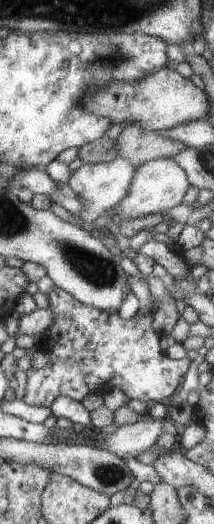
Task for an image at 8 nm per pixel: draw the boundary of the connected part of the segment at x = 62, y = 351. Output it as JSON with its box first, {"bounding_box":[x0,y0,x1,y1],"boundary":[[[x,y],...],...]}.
{"bounding_box":[22,286,192,407],"boundary":[[[58,286],[52,287],[48,293],[52,313],[56,313],[56,321],[52,323],[52,329],[45,332],[39,338],[44,345],[44,352],[48,354],[48,363],[38,370],[28,369],[26,371],[26,393],[22,397],[28,405],[53,407],[56,399],[64,395],[82,401],[90,393],[104,396],[113,389],[123,389],[131,399],[142,399],[147,404],[154,402],[167,402],[172,395],[179,393],[186,373],[190,370],[192,360],[184,358],[174,360],[160,347],[161,336],[154,331],[154,315],[156,307],[138,314],[128,320],[122,319],[118,311],[102,311],[78,301],[66,290]]]}

